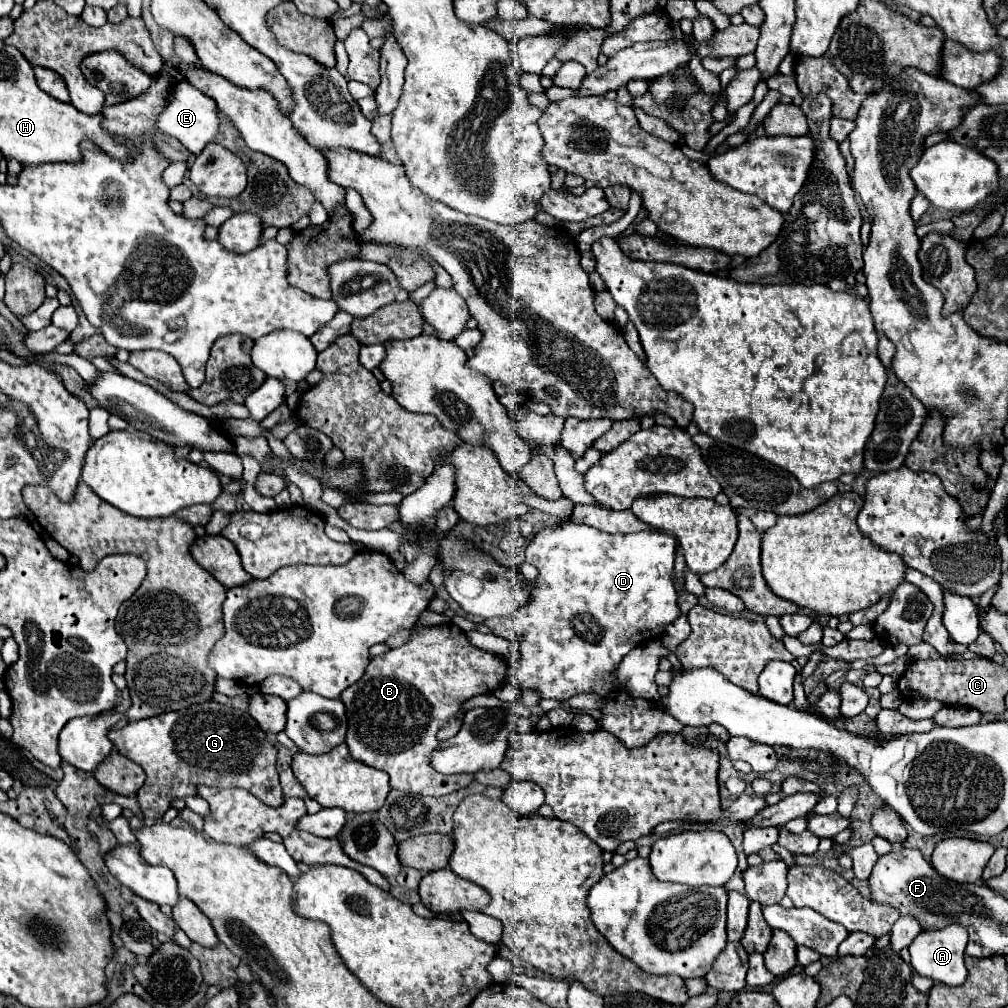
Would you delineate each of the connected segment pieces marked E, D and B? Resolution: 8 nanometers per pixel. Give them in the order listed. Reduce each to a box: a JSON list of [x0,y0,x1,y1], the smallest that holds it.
[[155,81,219,155],[485,521,683,749],[341,623,513,795]]

